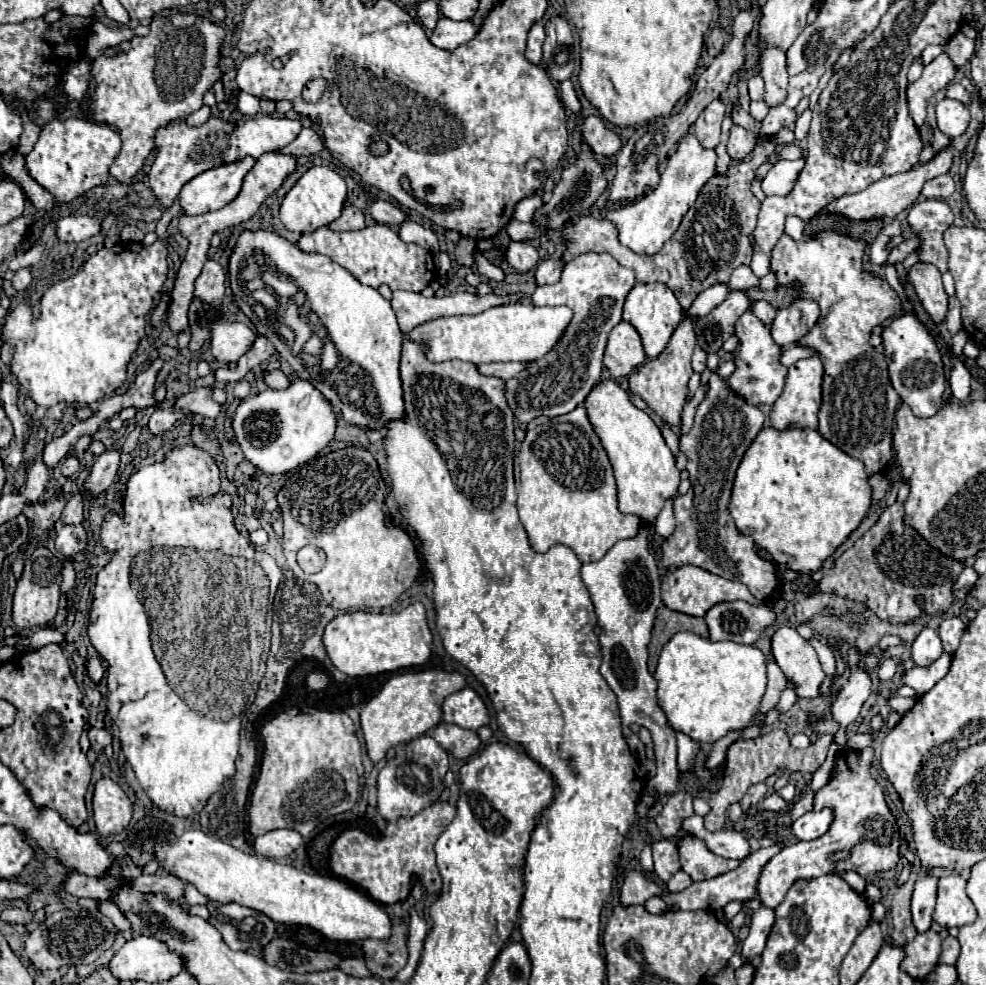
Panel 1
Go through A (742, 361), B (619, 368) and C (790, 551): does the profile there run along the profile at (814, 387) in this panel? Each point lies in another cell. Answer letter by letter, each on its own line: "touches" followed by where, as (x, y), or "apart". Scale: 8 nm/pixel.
A: touches (783, 387)
B: apart
C: touches (793, 423)

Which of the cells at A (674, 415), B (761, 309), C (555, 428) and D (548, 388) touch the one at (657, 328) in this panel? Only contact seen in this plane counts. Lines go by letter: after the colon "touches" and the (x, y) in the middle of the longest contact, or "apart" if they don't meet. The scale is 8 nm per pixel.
A: touches (669, 339)
B: apart
C: apart
D: touches (625, 299)

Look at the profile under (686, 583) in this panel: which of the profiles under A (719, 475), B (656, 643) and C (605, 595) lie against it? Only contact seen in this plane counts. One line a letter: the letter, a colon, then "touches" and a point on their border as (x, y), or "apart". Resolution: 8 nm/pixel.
A: touches (717, 575)
B: touches (682, 612)
C: touches (660, 589)

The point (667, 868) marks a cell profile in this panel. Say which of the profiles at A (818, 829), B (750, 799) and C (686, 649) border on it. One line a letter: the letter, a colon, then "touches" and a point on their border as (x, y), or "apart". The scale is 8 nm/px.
A: apart
B: apart
C: apart

